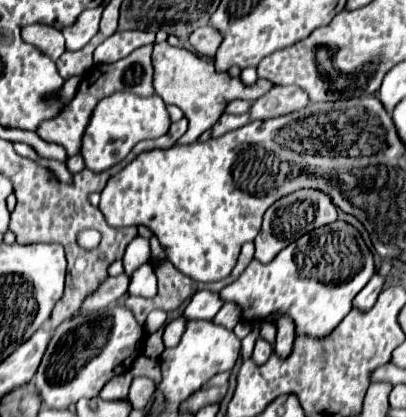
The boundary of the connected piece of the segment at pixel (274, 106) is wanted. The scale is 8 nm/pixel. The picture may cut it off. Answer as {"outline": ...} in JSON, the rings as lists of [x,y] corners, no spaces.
{"outline":[[[294,85],[288,87],[274,87],[260,99],[256,99],[250,107],[250,119],[272,119],[292,111],[302,109],[308,103],[308,95]]]}

